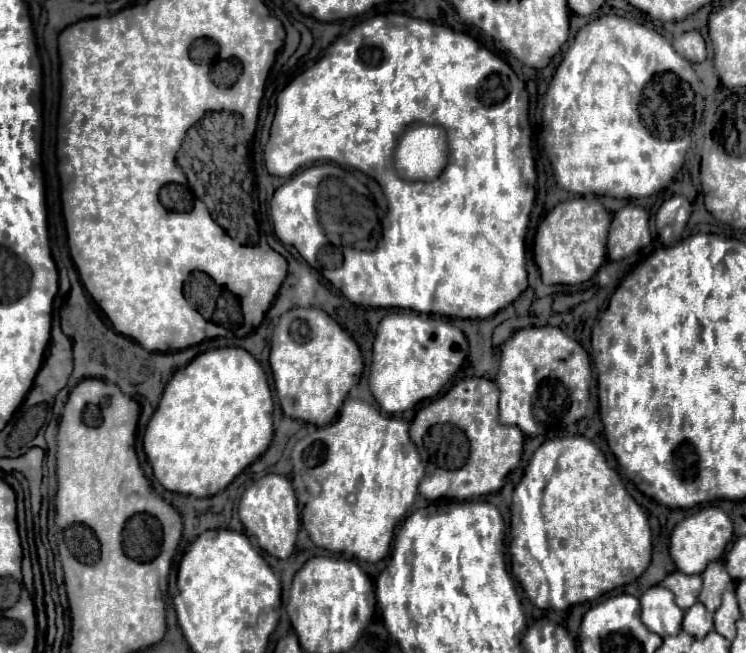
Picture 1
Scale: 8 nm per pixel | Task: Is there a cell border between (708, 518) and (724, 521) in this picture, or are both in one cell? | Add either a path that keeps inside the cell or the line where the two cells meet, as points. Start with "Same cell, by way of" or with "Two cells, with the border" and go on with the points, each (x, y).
Same cell, by way of (716, 520)

